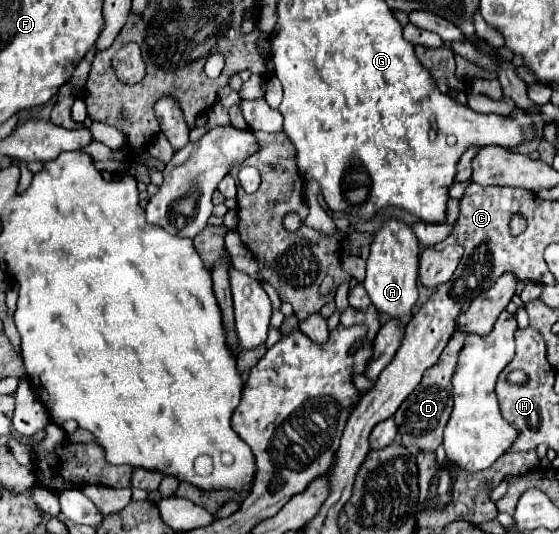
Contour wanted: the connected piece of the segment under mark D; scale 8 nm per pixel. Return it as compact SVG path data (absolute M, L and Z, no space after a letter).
M455 330L451 336L451 342L447 342L445 350L441 352L439 360L435 366L431 366L429 370L425 370L421 384L405 398L405 402L399 406L399 410L395 412L395 424L399 428L399 436L401 436L401 446L407 448L409 452L435 452L437 446L441 444L443 438L443 428L451 416L451 408L453 408L453 386L451 386L451 374L455 370L457 364L457 354L463 346L467 332L463 330Z

